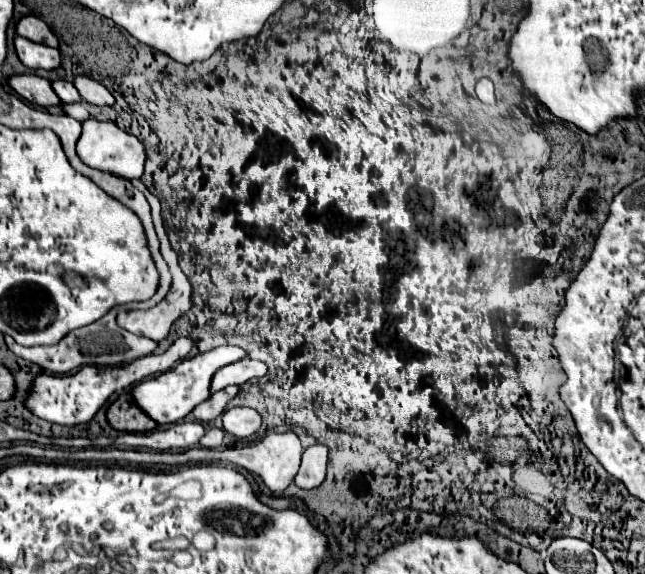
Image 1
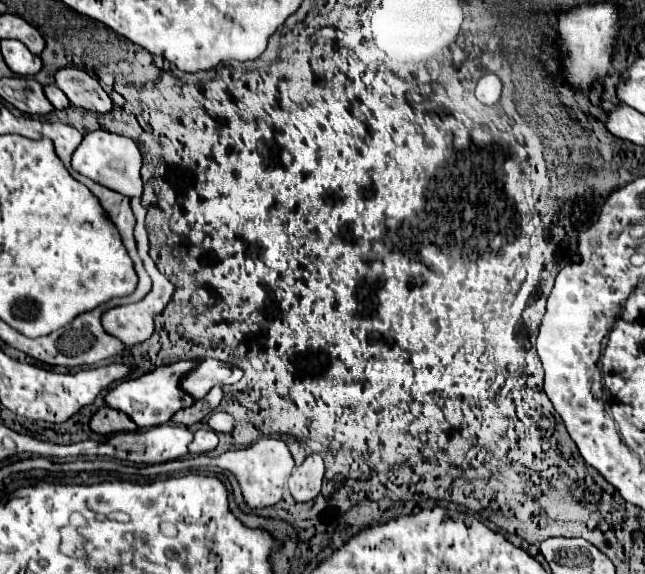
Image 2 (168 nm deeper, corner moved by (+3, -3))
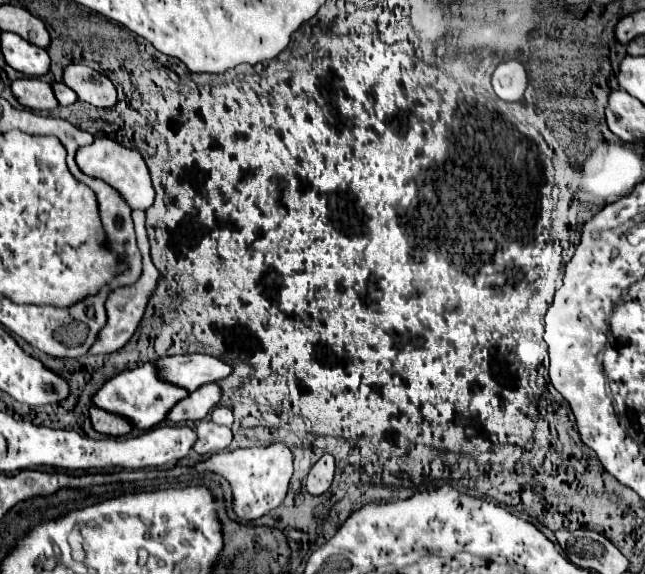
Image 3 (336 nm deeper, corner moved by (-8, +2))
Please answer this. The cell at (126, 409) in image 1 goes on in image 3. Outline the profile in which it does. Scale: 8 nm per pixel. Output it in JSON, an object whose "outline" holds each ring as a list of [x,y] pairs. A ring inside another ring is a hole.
{"outline":[[[97,407],[89,409],[89,417],[91,417],[93,429],[97,433],[103,433],[109,437],[123,437],[133,431],[133,427],[131,427],[131,423],[127,423],[127,419],[123,419],[119,415],[111,415],[111,413],[97,409]]]}

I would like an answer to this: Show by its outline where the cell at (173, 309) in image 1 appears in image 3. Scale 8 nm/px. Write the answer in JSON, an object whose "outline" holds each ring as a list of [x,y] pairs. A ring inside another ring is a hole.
{"outline":[[[133,211],[133,223],[135,223],[135,233],[137,233],[137,245],[139,245],[139,251],[141,251],[141,257],[143,257],[143,273],[141,273],[139,281],[135,281],[135,285],[117,287],[117,289],[113,289],[113,291],[109,293],[107,303],[105,303],[107,323],[105,323],[105,327],[99,331],[97,343],[89,349],[89,355],[113,353],[113,351],[121,349],[121,347],[131,339],[131,335],[135,333],[135,329],[137,329],[139,323],[141,323],[141,317],[143,317],[145,305],[147,305],[147,301],[149,301],[149,295],[153,293],[153,289],[155,289],[155,285],[157,285],[159,271],[155,269],[155,265],[153,265],[153,261],[151,261],[151,255],[149,255],[149,239],[147,239],[147,229],[145,229],[145,211]]]}

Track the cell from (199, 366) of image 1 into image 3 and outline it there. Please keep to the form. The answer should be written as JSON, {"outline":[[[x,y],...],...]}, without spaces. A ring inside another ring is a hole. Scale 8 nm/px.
{"outline":[[[145,363],[141,367],[121,371],[119,375],[111,377],[109,381],[105,381],[103,387],[93,395],[93,405],[99,407],[99,409],[103,409],[103,411],[109,411],[113,415],[127,417],[127,421],[135,429],[147,431],[147,429],[163,423],[165,417],[167,417],[167,413],[169,413],[169,409],[177,401],[181,401],[183,397],[187,397],[187,395],[189,395],[187,389],[161,381],[157,377],[157,369],[155,369],[153,363]]]}

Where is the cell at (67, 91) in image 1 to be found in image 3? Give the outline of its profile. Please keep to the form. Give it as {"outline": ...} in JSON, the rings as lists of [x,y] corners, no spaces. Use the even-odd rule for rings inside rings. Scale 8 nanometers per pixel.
{"outline":[[[53,83],[51,87],[53,87],[53,93],[55,93],[59,105],[71,105],[71,103],[77,101],[77,95],[75,95],[67,85],[63,85],[63,83]]]}

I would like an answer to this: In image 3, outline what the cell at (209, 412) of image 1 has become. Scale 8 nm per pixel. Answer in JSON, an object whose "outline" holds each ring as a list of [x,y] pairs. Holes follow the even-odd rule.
{"outline":[[[217,383],[201,385],[193,393],[189,393],[183,401],[177,401],[175,407],[167,413],[167,423],[183,423],[183,421],[201,421],[205,415],[219,403],[221,389]]]}

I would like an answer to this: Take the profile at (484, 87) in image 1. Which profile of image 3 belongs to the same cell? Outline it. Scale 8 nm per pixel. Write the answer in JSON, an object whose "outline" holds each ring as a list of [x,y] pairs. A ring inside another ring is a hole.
{"outline":[[[515,59],[499,63],[499,67],[493,73],[493,89],[497,97],[501,97],[503,101],[519,101],[527,85],[529,79],[527,79],[525,65]]]}

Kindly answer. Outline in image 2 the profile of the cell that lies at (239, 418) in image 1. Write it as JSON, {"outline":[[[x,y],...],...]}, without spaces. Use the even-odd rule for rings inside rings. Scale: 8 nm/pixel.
{"outline":[[[214,412],[210,418],[208,418],[208,426],[216,432],[232,432],[234,430],[234,418],[226,412]]]}

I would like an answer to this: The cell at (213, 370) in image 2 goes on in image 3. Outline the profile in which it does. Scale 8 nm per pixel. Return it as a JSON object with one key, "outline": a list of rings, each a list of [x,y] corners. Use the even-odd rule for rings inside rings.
{"outline":[[[203,353],[171,355],[155,361],[155,365],[161,369],[163,381],[179,385],[187,391],[193,391],[203,383],[225,379],[231,373],[231,365]]]}

